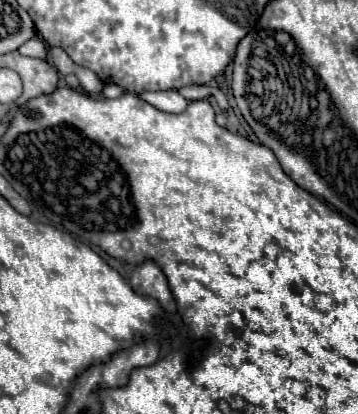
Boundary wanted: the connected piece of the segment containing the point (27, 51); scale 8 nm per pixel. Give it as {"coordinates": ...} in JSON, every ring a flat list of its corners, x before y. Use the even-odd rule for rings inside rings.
{"coordinates":[[33,37,33,39,29,39,27,43,23,43,19,47,19,53,21,55,29,55,29,57,41,57,41,59,45,59,47,57,47,45,43,41,39,41,37,37]]}

